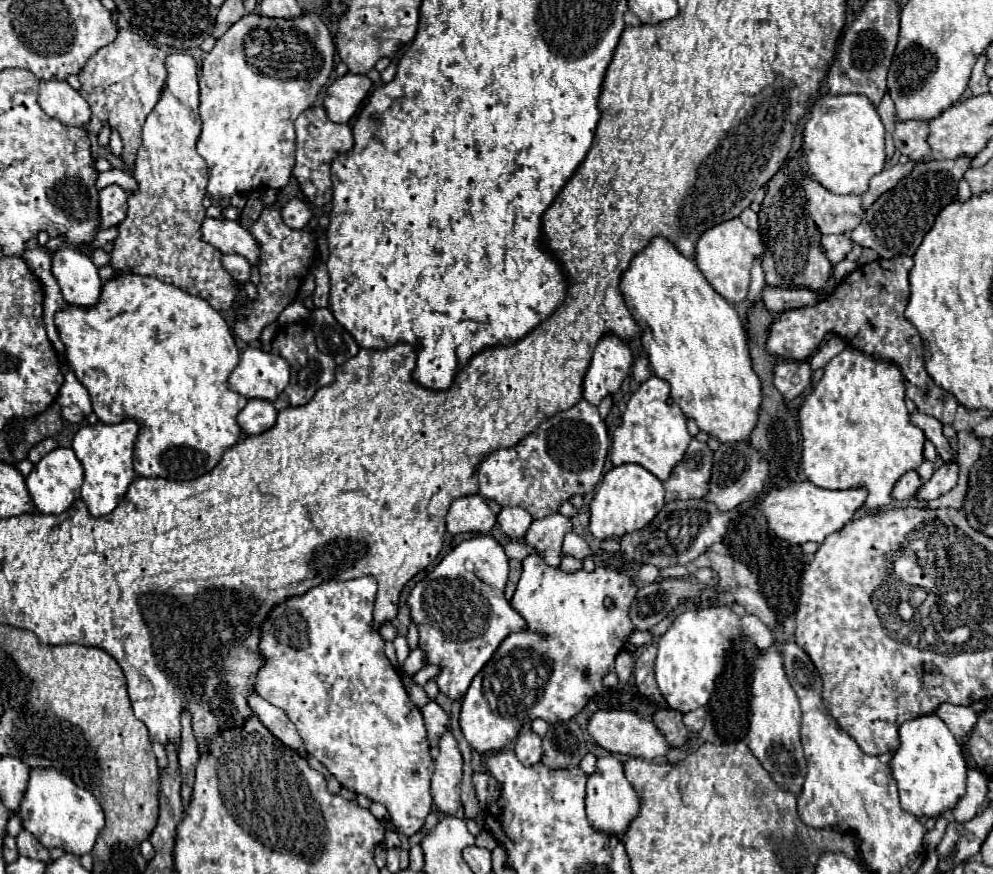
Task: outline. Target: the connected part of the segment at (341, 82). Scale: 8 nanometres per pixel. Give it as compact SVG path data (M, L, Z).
M347 73L339 77L325 93L327 117L335 123L349 123L368 97L373 83L367 75Z

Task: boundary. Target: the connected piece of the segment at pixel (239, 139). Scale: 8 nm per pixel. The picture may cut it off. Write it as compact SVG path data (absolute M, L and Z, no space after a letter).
M259 13L243 15L215 43L199 71L199 115L203 131L197 141L197 153L209 167L207 193L213 199L231 199L233 195L249 195L267 187L283 189L289 183L295 163L293 121L315 103L333 71L333 55L333 37L315 13L303 13L297 19L273 19Z

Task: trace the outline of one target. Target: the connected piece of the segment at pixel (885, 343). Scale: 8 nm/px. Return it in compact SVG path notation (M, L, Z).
M907 255L895 259L877 259L873 263L861 265L857 271L849 273L833 295L823 299L821 303L805 309L785 311L777 323L771 325L771 333L767 339L767 351L783 357L805 361L815 353L823 335L829 331L845 337L845 341L867 355L893 361L899 365L905 377L907 397L917 405L919 413L931 415L941 423L953 423L957 411L957 399L947 391L941 391L923 363L923 341L919 331L911 321L905 319L903 311L909 303L909 271L913 267L913 259Z

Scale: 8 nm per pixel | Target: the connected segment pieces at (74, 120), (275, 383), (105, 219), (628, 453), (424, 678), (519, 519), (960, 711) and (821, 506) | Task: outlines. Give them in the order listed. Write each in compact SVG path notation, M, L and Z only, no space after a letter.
M41 81L39 105L49 117L67 127L87 127L91 121L87 101L67 81Z
M257 347L241 353L239 365L229 377L229 387L247 399L275 401L289 383L289 363Z
M119 185L99 191L99 229L111 229L127 217L127 193Z
M649 377L637 393L631 395L627 407L623 411L621 423L613 431L613 447L611 447L611 465L619 467L625 463L637 463L653 473L657 479L665 481L671 469L683 459L691 435L687 433L683 413L677 405L669 401L669 385L659 377Z
M429 663L429 665L425 665L417 675L413 675L413 679L415 679L415 683L419 683L421 687L427 683L427 681L431 681L431 679L435 679L439 673L441 673L441 665L435 665L435 663Z
M503 507L497 519L503 533L509 535L513 541L521 541L533 523L531 513L523 507Z
M943 703L935 715L939 719L943 719L943 723L949 727L949 731L953 733L953 737L965 745L969 735L973 733L975 729L975 723L977 723L977 713L971 709L971 707L955 707L955 705L949 705L949 703Z
M803 481L803 483L793 483L791 487L779 491L769 491L761 499L761 511L767 517L769 529L777 537L797 545L803 545L807 541L823 543L827 535L841 531L847 523L855 519L855 515L863 509L865 499L867 499L865 487L831 491L831 489L821 489L809 481Z

